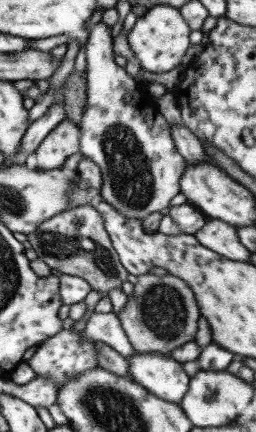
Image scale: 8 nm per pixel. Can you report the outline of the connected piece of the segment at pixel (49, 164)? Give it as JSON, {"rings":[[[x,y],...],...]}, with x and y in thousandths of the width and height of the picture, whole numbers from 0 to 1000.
{"rings":[[[246,280],[207,299],[137,350],[148,394],[223,394],[277,356],[313,350],[313,296],[285,282]]]}

